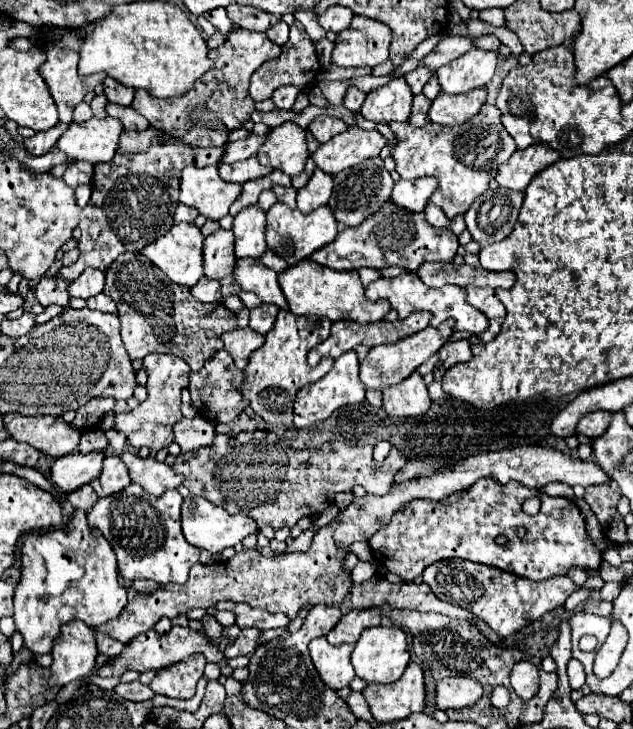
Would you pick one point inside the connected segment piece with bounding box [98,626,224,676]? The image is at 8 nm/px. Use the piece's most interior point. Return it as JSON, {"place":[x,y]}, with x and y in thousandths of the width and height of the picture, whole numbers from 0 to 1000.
{"place":[239,893]}

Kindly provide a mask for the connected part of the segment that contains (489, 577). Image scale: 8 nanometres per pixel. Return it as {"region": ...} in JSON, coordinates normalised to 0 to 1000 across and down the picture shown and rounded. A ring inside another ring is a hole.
{"region":[[[711,765],[682,774],[670,782],[667,793],[695,823],[724,829],[727,834],[749,840],[790,875],[799,875],[818,861],[828,861],[831,856],[850,850],[856,842],[885,834],[894,820],[910,809],[907,798],[897,790],[872,790],[856,798],[844,798],[828,790],[815,790],[809,785],[796,785],[790,779],[752,774],[730,765]]]}

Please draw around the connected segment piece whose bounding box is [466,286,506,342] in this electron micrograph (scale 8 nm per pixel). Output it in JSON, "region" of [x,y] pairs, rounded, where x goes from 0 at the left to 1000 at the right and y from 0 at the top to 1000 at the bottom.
{"region":[[[736,392],[736,414],[749,422],[755,422],[758,428],[768,431],[774,447],[755,461],[761,469],[777,469],[787,458],[790,458],[790,450],[793,450],[793,442],[796,442],[796,433],[799,433],[799,425],[796,420],[790,417],[790,412],[784,409],[780,398],[777,395],[752,395],[752,392]]]}

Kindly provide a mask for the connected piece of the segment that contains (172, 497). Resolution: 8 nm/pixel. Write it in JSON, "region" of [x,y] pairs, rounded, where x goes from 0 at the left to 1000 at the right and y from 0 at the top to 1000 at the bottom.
{"region":[[[205,664],[186,678],[155,683],[139,702],[142,722],[155,724],[177,754],[186,763],[190,790],[199,796],[234,793],[253,801],[294,798],[300,779],[313,771],[316,752],[294,746],[284,724],[284,691],[288,680],[281,672],[265,672],[256,680],[240,680],[227,675],[218,664]]]}

